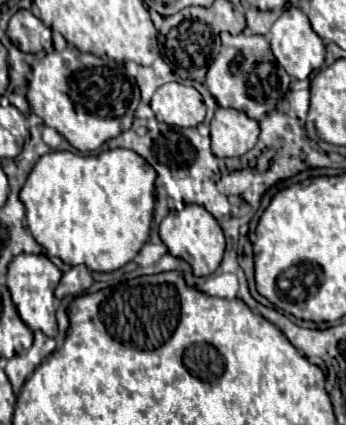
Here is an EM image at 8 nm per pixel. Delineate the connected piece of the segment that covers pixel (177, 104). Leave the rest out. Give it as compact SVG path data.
M166 83L156 89L150 107L158 121L176 127L196 127L206 117L202 95L182 83Z

